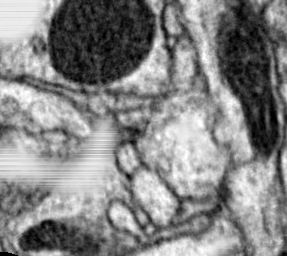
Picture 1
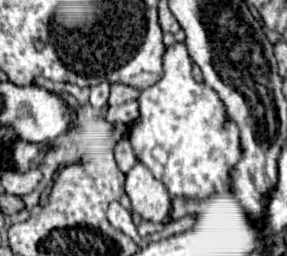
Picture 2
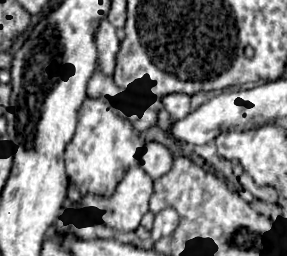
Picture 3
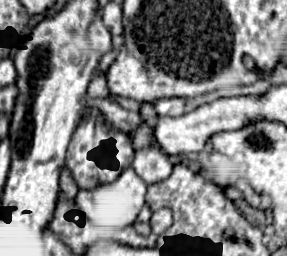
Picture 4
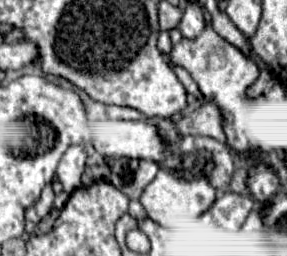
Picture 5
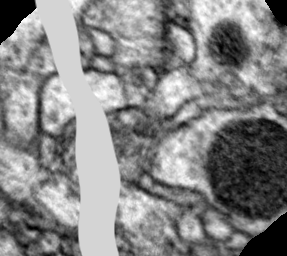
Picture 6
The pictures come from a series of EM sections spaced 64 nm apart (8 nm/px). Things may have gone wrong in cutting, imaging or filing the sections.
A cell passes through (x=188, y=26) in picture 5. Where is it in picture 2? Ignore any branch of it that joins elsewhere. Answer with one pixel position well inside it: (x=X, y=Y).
(x=183, y=133)

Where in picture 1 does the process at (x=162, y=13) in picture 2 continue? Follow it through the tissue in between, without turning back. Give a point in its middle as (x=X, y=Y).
(x=175, y=29)

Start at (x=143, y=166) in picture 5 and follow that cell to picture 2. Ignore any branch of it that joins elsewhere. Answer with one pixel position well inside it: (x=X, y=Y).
(x=126, y=158)

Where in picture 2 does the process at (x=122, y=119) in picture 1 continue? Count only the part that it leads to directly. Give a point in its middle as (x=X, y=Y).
(x=127, y=113)

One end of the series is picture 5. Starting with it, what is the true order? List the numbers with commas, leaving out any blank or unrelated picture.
5, 6, 4, 3, 1, 2

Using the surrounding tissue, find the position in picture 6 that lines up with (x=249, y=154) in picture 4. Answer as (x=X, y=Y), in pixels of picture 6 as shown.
(x=212, y=37)

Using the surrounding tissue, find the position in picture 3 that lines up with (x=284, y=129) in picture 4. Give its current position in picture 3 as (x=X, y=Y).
(x=280, y=126)

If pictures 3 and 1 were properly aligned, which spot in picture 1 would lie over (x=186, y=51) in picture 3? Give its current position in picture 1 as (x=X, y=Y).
(x=97, y=56)

